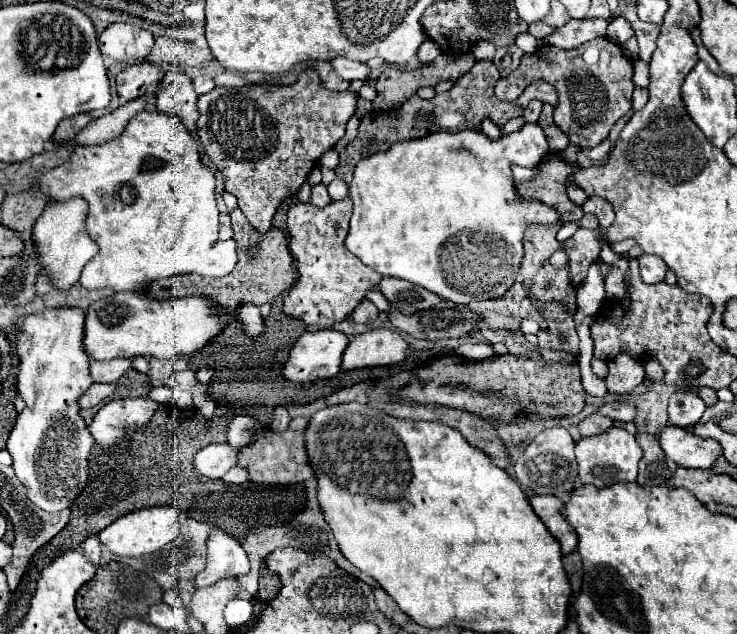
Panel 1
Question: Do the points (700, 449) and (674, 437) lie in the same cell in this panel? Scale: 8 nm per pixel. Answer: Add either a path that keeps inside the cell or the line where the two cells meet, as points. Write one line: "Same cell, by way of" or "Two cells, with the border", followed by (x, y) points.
Same cell, by way of (694, 456), (682, 454)

